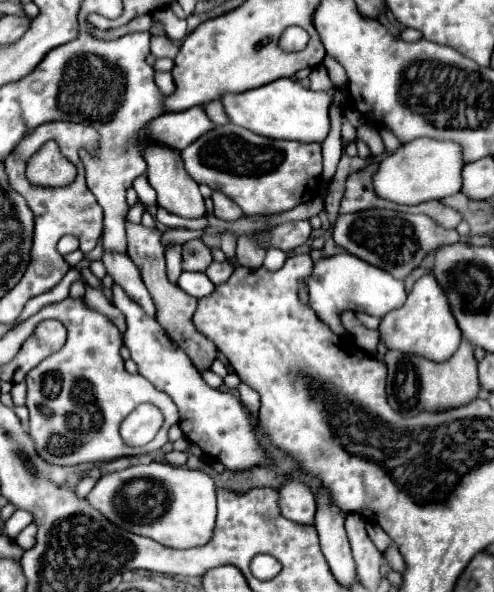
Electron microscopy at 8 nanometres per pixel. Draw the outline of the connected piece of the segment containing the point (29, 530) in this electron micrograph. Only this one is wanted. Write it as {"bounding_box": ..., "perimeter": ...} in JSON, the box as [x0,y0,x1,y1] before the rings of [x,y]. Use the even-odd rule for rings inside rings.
{"bounding_box":[16,522,37,550],"perimeter":[[[34,522],[26,526],[18,536],[16,536],[16,544],[20,544],[24,550],[30,550],[36,542],[37,527]]]}

